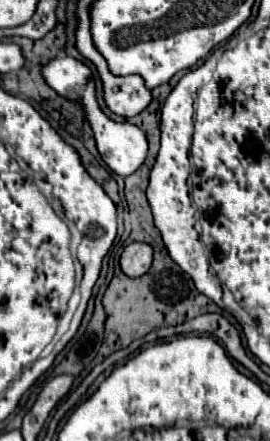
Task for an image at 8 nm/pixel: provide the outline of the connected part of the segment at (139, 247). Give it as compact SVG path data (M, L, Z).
M133 242L129 244L121 258L119 258L119 266L121 266L121 272L129 278L137 278L141 274L145 274L145 270L149 270L151 266L151 246L145 244L145 242Z

